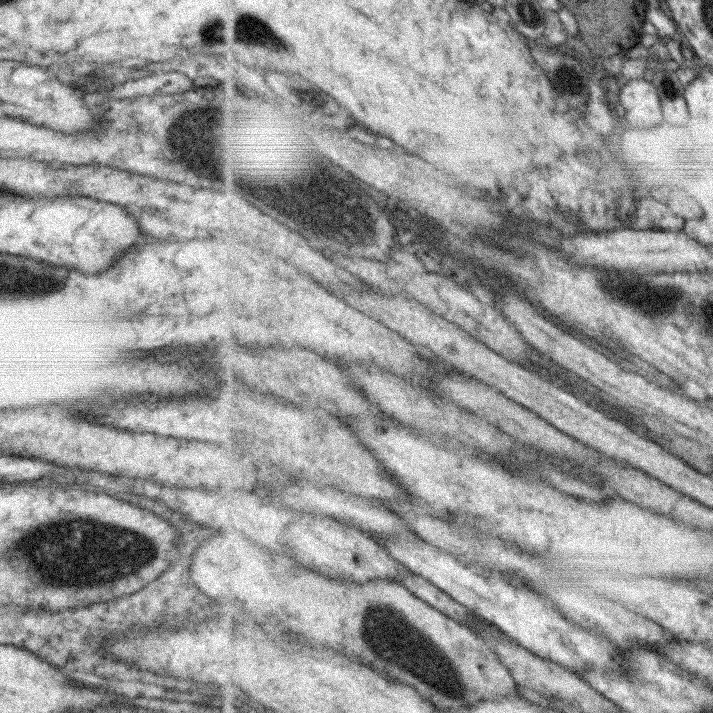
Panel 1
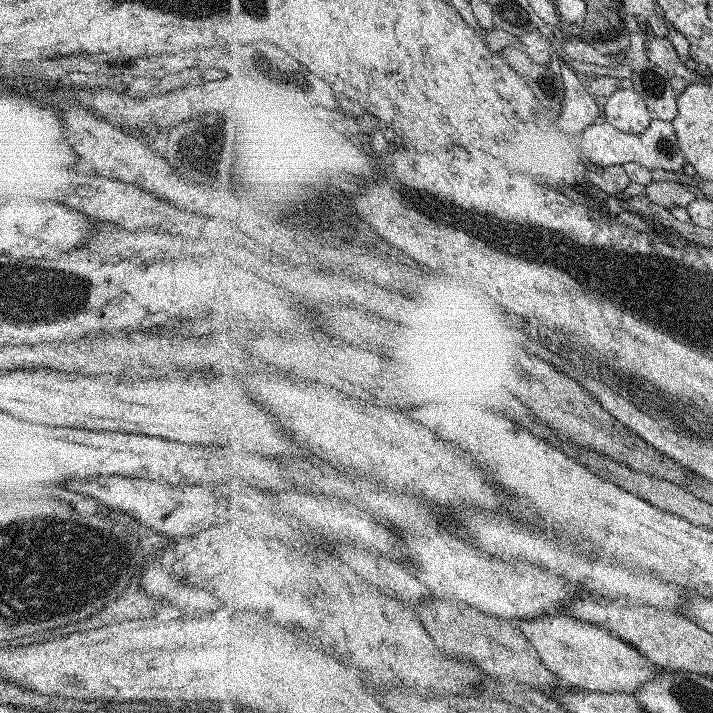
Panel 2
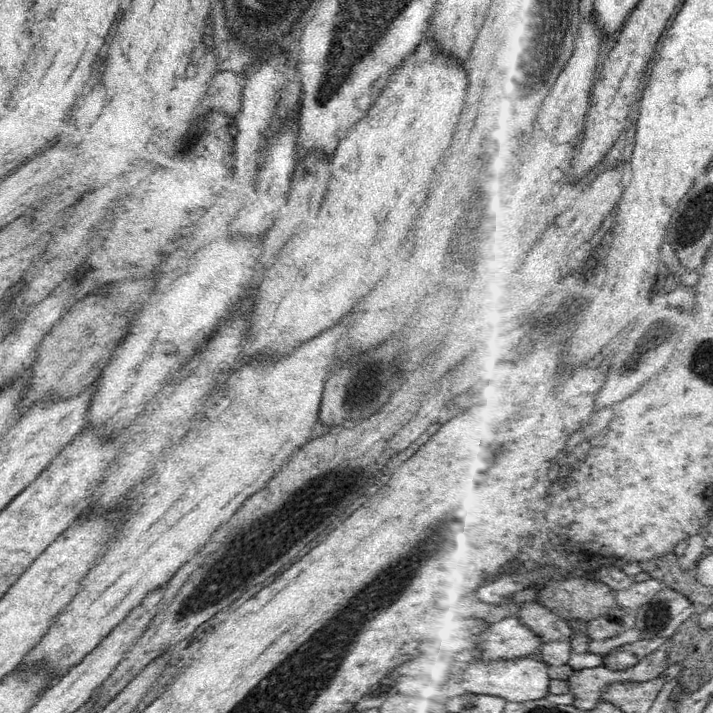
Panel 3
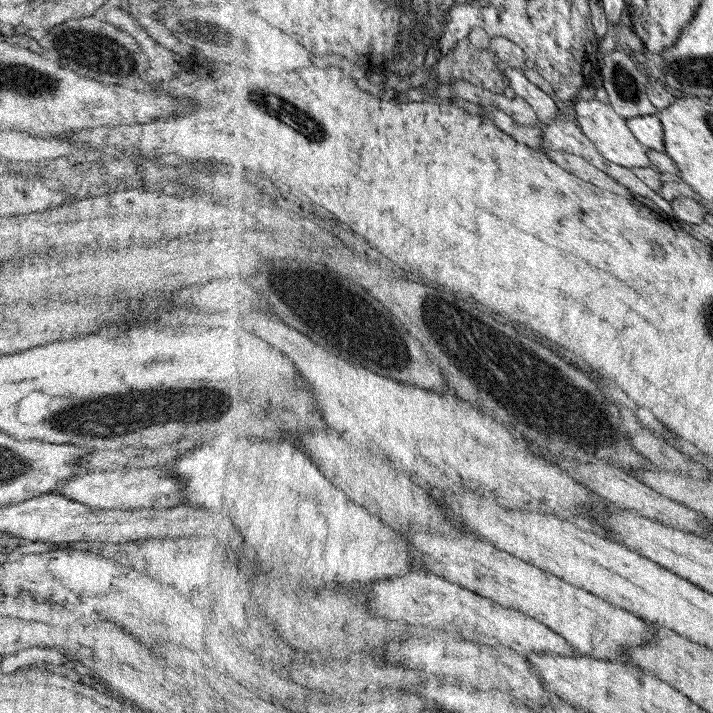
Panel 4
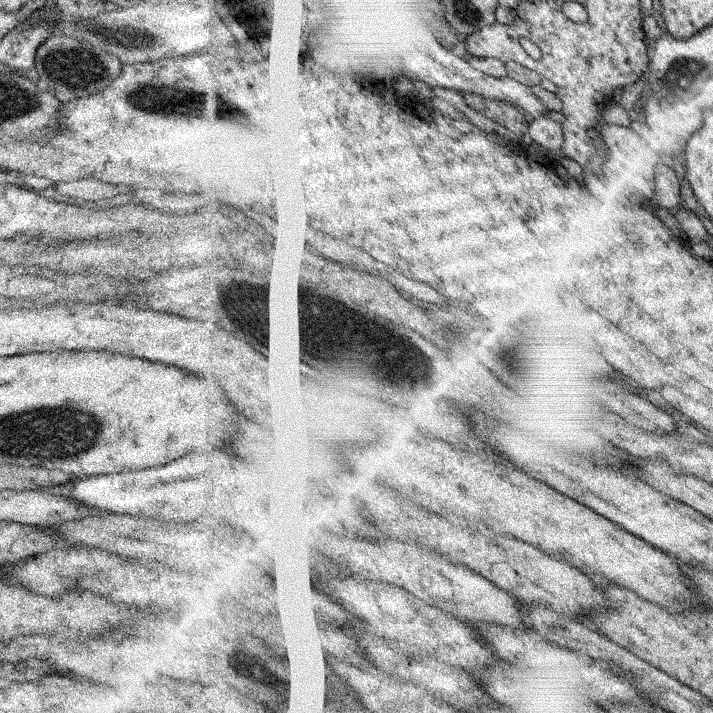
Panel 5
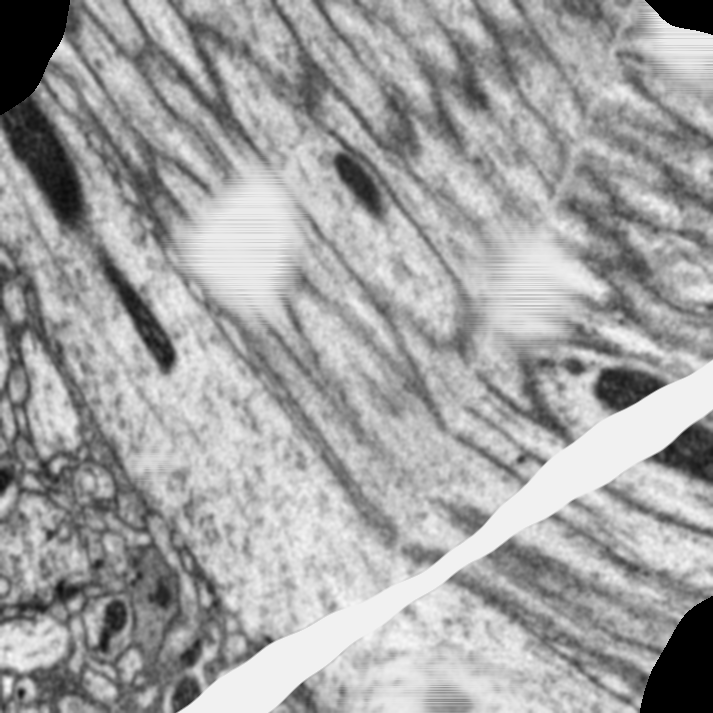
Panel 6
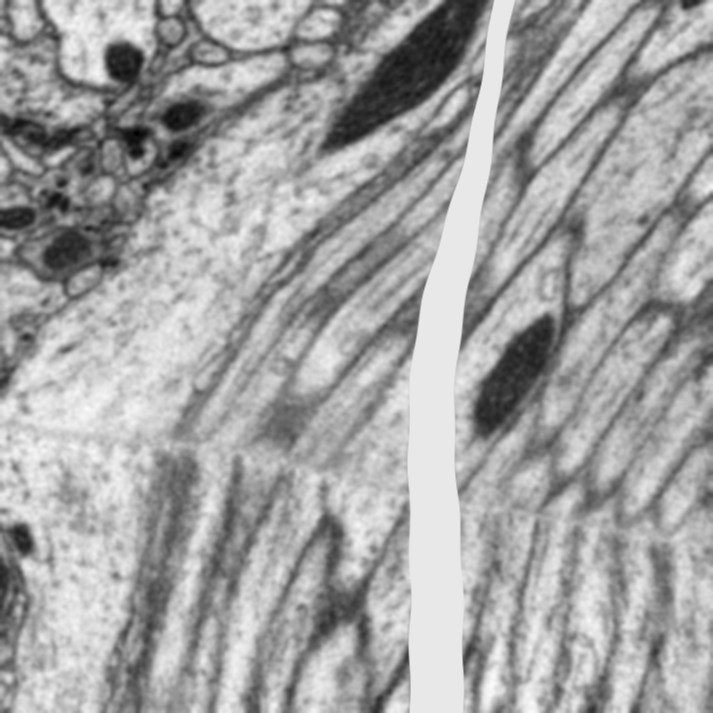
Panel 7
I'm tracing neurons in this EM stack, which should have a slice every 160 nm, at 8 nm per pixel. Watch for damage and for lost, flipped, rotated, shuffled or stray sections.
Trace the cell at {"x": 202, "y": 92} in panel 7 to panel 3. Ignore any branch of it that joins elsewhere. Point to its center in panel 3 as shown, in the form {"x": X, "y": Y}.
{"x": 515, "y": 682}

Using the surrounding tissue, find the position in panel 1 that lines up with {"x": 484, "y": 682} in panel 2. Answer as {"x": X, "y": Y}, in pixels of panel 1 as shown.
{"x": 480, "y": 674}

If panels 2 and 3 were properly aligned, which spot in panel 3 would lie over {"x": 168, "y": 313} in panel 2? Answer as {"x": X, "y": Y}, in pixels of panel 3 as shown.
{"x": 452, "y": 217}

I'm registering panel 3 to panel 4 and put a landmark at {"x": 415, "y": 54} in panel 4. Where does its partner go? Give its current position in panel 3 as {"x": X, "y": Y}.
{"x": 605, "y": 510}

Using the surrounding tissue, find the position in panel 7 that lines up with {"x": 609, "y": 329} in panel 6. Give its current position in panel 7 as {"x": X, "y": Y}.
{"x": 483, "y": 591}

